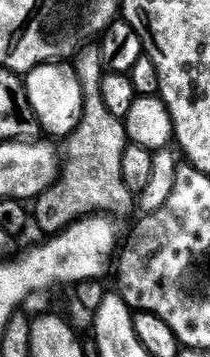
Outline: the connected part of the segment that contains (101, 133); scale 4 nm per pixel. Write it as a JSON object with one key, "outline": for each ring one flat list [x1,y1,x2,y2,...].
{"outline":[[88,44,75,55,73,59,73,65,77,72,77,80,81,80,81,92,83,93,83,111,81,112,81,124,77,124,77,128,65,139,65,146,67,146,67,154,65,150,65,157,61,162,61,169,58,178,56,178,54,184,48,188,46,192,40,194,38,198,33,202,33,222,40,226,44,230,44,235,54,236,60,234,62,230,66,230,67,227,78,222,81,218,89,218,92,216,110,216,112,219,120,220,119,218,127,218,131,214,131,209,134,211,137,206,136,195,129,192,129,188,125,188,125,180,121,176,121,156,125,156,125,148,129,145,127,141,127,128,124,119,113,116,113,112,109,112,109,107,106,106,104,98,101,96,101,80,104,76,103,57,99,51,99,46,95,44]]}

